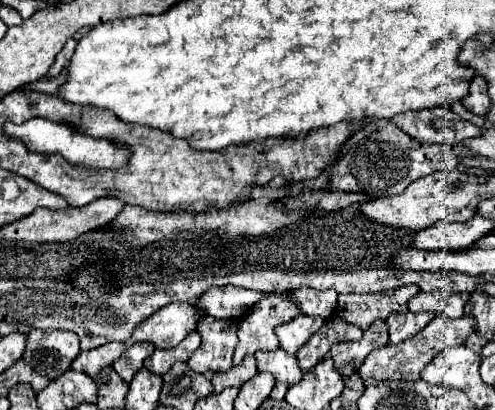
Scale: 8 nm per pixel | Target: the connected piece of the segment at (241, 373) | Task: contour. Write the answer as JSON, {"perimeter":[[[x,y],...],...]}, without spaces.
{"perimeter":[[[249,355],[243,359],[243,363],[239,367],[231,367],[229,371],[215,373],[215,377],[213,377],[215,393],[221,393],[227,387],[241,387],[253,375],[257,375],[257,365],[255,365],[255,357]]]}

